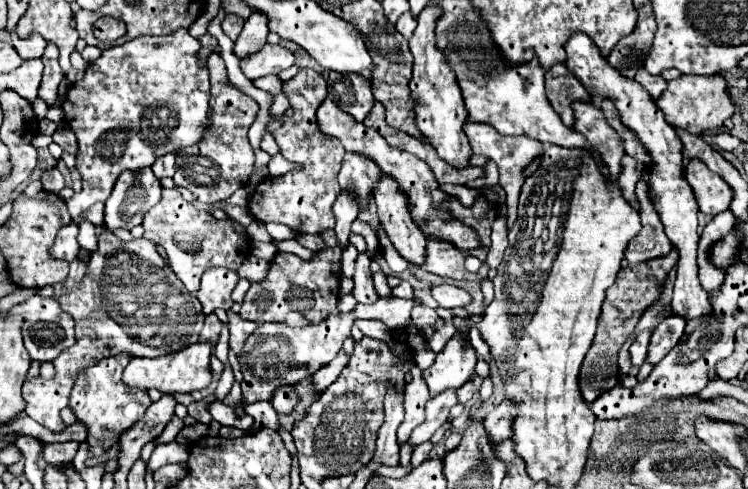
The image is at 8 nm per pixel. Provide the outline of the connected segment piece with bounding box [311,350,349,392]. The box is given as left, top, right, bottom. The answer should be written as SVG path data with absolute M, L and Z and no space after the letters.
M341 350L341 354L337 354L337 358L335 358L333 362L329 362L325 368L317 370L317 372L311 376L311 386L315 388L315 392L321 392L321 390L327 388L329 384L333 384L333 382L339 378L341 370L347 366L347 362L349 362L349 356Z

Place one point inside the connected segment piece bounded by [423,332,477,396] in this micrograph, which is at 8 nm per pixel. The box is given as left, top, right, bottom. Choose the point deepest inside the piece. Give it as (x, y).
(455, 364)

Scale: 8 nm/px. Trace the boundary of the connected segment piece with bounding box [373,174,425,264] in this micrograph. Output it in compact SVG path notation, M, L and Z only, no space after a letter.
M381 174L379 180L375 182L373 186L373 198L375 198L375 204L377 204L377 214L379 214L379 220L391 240L391 244L397 248L397 252L413 262L413 264L423 264L423 258L425 258L425 234L421 232L419 226L415 226L415 220L411 216L411 210L409 210L409 196L407 192L401 190L399 182L395 178L391 178L389 174Z

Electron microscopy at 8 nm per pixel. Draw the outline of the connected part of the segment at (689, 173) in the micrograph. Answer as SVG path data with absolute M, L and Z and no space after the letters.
M693 158L687 164L685 176L697 196L697 204L701 212L715 216L729 208L731 186L727 186L727 182L723 182L719 174L713 174L705 162L701 162L699 158Z

